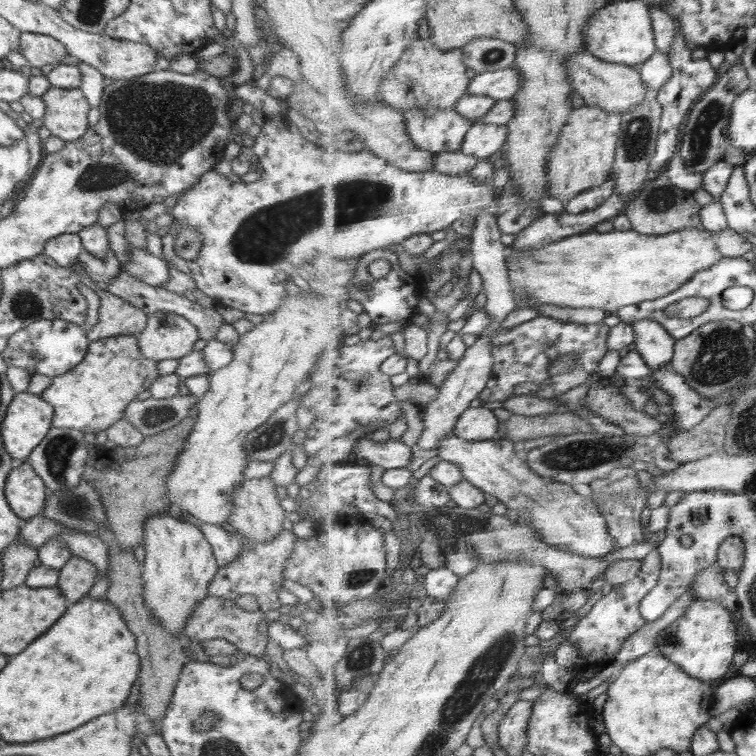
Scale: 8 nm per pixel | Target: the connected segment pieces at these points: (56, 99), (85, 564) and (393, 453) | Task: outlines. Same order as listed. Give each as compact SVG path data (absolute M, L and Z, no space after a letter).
M51 86L42 96L45 104L43 125L63 141L78 140L89 127L87 114L91 109L79 88Z
M72 555L59 570L57 586L68 602L75 603L88 595L99 570L86 559Z
M372 438L362 439L360 441L360 445L355 450L355 454L350 456L350 463L361 462L367 464L374 464L381 466L385 469L394 469L394 468L406 468L410 462L412 462L412 456L414 456L414 452L412 452L412 447L408 446L406 442L403 442L401 439L390 439L386 443L378 443L374 442Z

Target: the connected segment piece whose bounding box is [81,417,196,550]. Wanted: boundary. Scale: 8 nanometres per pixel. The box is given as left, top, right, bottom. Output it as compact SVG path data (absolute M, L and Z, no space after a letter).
M187 417L174 428L145 437L136 446L117 446L110 449L100 446L87 458L81 480L96 485L109 521L108 527L114 533L121 549L134 550L143 544L143 522L150 518L150 515L168 512L172 504L166 496L165 480L174 470L175 460L182 452L185 440L195 423L195 418Z

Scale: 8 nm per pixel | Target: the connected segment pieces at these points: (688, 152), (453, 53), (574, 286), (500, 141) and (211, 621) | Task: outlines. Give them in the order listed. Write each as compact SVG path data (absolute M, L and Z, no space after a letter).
M743 57L736 61L726 74L723 74L708 94L705 94L684 124L684 135L680 146L680 155L684 158L686 168L705 176L705 172L724 160L726 148L733 146L729 137L733 104L748 89L752 81L748 69L743 65Z
M432 36L414 41L412 46L406 50L404 56L397 65L389 72L389 77L382 83L380 97L383 102L396 107L403 112L410 109L454 109L458 101L469 93L469 86L473 79L468 78L469 65L464 61L465 51L463 49L440 50L435 45Z
M614 228L613 231L606 233L598 232L596 230L590 230L580 234L580 236L574 236L574 238L564 238L556 244L549 244L542 248L542 250L515 250L512 247L509 255L509 267L511 270L511 281L515 288L515 296L526 295L527 297L538 298L542 304L558 304L558 306L571 306L574 308L603 308L610 312L610 314L616 314L620 309L624 309L625 306L646 302L647 300L654 300L657 298L664 298L667 294L672 294L675 290L680 290L682 286L690 282L696 274L701 273L703 270L712 268L715 264L724 260L724 254L718 250L718 236L708 232L704 228L688 228L677 233L670 233L665 235L650 236L642 234L633 228L630 230L621 231Z
M475 124L466 137L461 150L478 159L491 158L505 148L509 140L509 126L500 124Z
M208 594L206 598L194 607L191 617L185 624L185 634L190 638L193 646L191 649L186 649L186 656L192 661L208 661L209 657L203 652L201 642L223 639L234 644L240 653L252 655L255 657L265 657L264 650L268 642L268 627L269 622L263 611L246 611L236 605L235 601L212 596Z

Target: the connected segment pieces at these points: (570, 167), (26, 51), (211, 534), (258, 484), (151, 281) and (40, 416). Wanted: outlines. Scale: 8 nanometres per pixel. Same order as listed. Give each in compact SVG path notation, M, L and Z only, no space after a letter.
M584 104L575 109L558 144L550 152L549 192L552 196L569 203L573 198L596 186L602 186L612 178L623 120L623 114L609 112L601 106Z
M21 32L18 52L29 62L28 65L30 67L39 68L46 66L46 64L55 67L67 55L66 47L61 42L58 42L58 40L52 38L50 35L36 34L33 32Z
M198 523L197 528L211 544L218 566L228 566L230 562L239 558L243 546L237 536L230 534L220 525Z
M268 477L244 479L242 486L232 496L233 508L229 516L229 523L241 534L253 543L265 543L271 541L285 527L289 527L285 518L287 507L282 505L275 492L272 479Z
M133 248L129 250L129 257L125 265L121 268L123 272L127 272L135 276L138 280L149 284L150 286L160 286L167 280L170 280L168 275L167 262L165 259L156 257L150 253L148 249Z
M20 392L8 405L1 436L6 452L20 463L44 439L53 426L53 406L40 395Z

